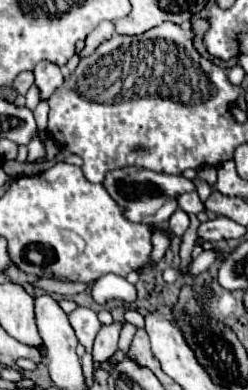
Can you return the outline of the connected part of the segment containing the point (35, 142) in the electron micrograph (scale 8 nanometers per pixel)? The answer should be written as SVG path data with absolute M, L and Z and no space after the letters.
M34 136L34 138L32 138L32 142L28 144L28 158L26 158L26 162L36 162L36 160L38 160L38 158L42 158L42 156L44 156L42 138Z

